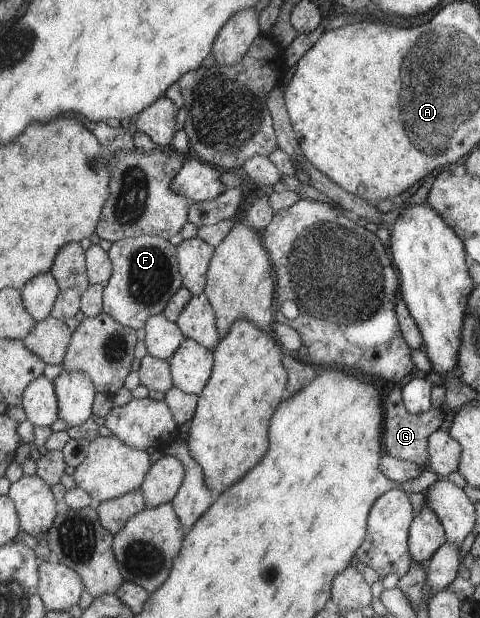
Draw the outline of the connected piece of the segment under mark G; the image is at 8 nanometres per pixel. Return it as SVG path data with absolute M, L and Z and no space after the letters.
M402 384L392 386L392 390L386 394L385 404L385 432L384 442L387 455L393 458L416 464L418 467L426 466L429 461L427 450L428 438L437 432L444 422L444 412L438 408L430 408L426 413L411 414L405 408L402 401Z

